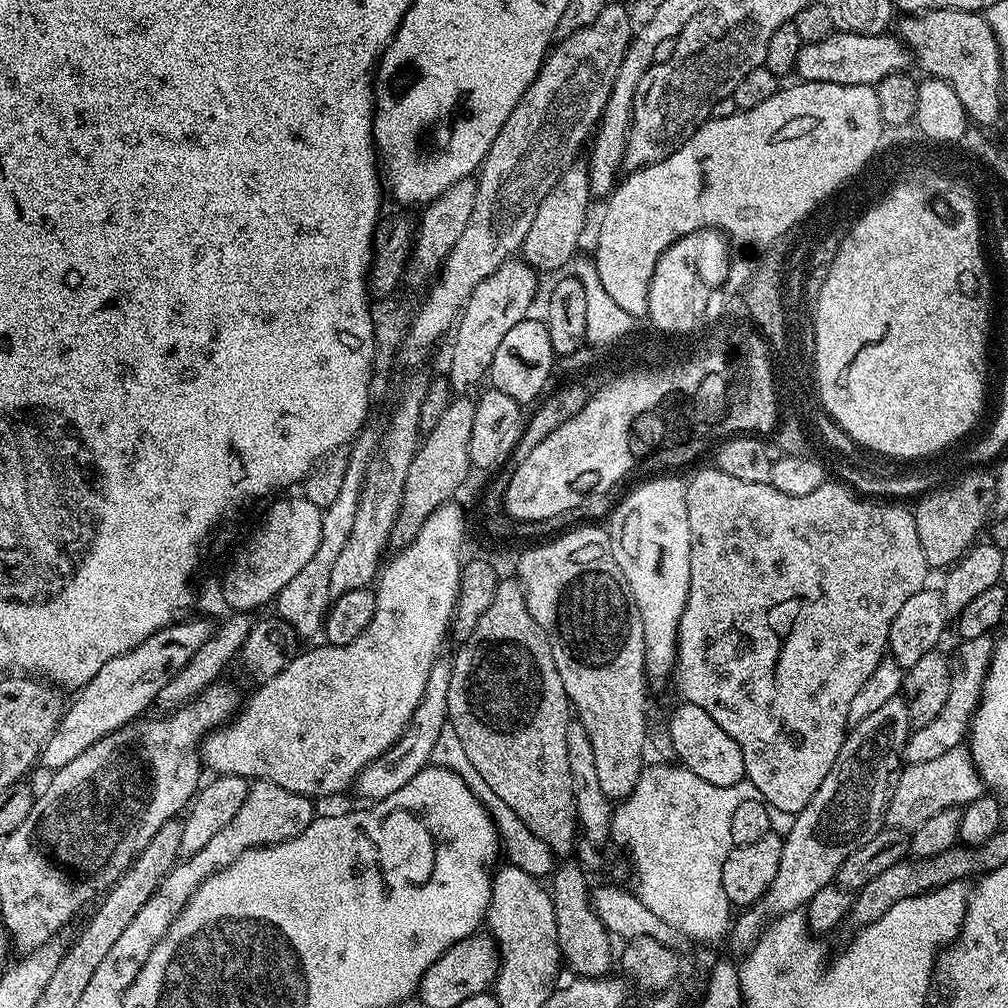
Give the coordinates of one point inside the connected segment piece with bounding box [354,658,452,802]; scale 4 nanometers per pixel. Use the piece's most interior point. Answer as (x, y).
(407, 756)

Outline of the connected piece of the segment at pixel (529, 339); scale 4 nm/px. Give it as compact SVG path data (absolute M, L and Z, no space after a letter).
M527 318L511 327L502 342L499 342L487 375L490 379L492 378L491 387L502 390L502 394L508 394L521 406L528 406L539 401L542 396L540 391L544 387L545 389L549 387L548 379L552 376L552 360L554 361L554 353L550 346L547 323L543 319Z

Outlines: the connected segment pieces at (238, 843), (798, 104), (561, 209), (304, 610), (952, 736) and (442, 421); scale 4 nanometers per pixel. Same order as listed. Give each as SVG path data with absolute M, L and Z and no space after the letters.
M257 780L249 787L246 800L242 802L238 814L234 814L232 821L222 826L222 830L216 835L215 847L232 848L231 855L237 856L251 848L286 842L302 834L302 830L310 826L310 822L314 819L312 804L313 801L307 796L282 790L282 786L269 780Z
M795 82L789 88L781 87L762 106L754 106L745 110L737 110L730 118L708 119L683 146L674 154L670 154L667 160L651 164L649 168L642 168L639 172L628 172L625 180L613 187L607 197L608 209L604 212L604 217L600 220L600 233L596 236L596 254L594 261L597 266L598 276L606 288L606 293L610 294L614 301L628 314L635 318L640 318L648 311L648 291L652 275L656 269L659 256L667 250L677 237L690 234L692 231L700 231L703 228L719 229L720 232L730 236L736 232L740 240L748 240L752 244L764 244L764 240L772 240L776 232L784 232L792 220L797 220L799 216L804 216L828 188L836 188L844 177L856 172L860 168L865 157L872 152L873 145L878 145L878 140L882 137L882 121L880 119L880 103L876 97L875 87L867 84L835 84L834 82Z
M573 162L560 174L556 185L549 190L536 208L534 222L530 222L530 234L526 234L522 249L522 260L537 273L559 273L564 263L577 255L580 235L588 220L588 203L593 203L592 187L588 181L588 170L583 163Z
M364 430L355 437L350 448L348 465L346 466L346 478L342 478L342 490L338 490L338 498L330 502L328 508L321 514L321 537L318 548L310 557L310 562L294 575L286 586L282 587L274 599L275 615L289 624L296 632L297 637L312 636L321 631L324 623L324 615L328 612L330 603L330 569L334 567L334 561L340 555L347 539L350 538L350 529L354 526L354 513L358 510L358 498L366 466L372 461L372 455L378 447L378 436L369 430Z
M991 635L979 636L960 640L958 646L960 649L957 650L956 657L953 655L950 660L952 666L950 698L946 698L946 706L942 706L942 714L938 714L934 722L926 722L926 726L916 728L909 735L904 747L904 760L908 764L930 762L934 758L940 758L942 754L961 747L969 735L972 715L976 713L976 708L980 705L986 674L990 670L994 640Z
M456 398L448 405L448 409L438 418L434 430L430 430L420 441L414 458L410 462L410 470L406 474L406 486L402 494L400 509L392 526L390 544L393 549L405 548L418 534L422 522L430 518L430 514L438 506L449 503L452 496L464 484L470 473L470 430L474 428L475 403L471 399Z

